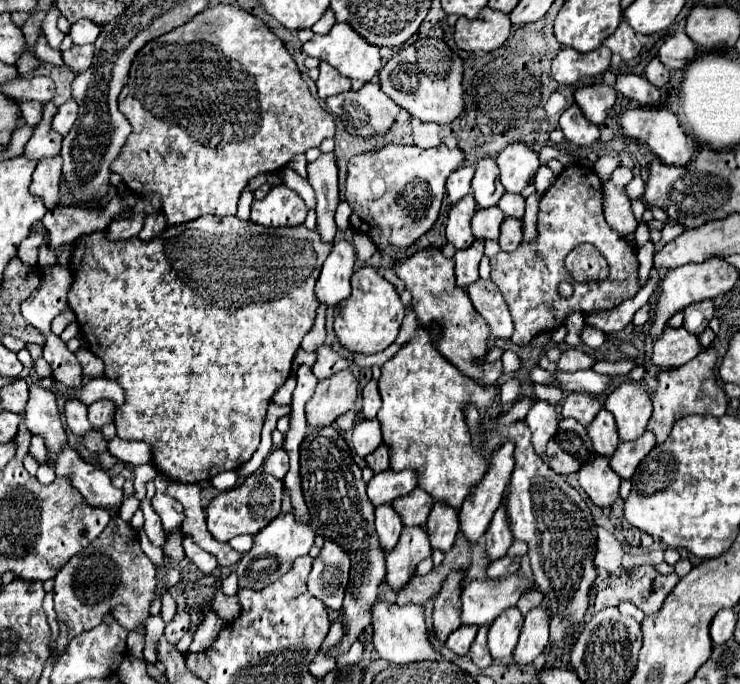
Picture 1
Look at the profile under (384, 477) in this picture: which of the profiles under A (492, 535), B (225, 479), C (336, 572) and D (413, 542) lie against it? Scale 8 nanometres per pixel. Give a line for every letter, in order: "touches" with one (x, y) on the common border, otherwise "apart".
A: apart
B: apart
C: apart
D: apart

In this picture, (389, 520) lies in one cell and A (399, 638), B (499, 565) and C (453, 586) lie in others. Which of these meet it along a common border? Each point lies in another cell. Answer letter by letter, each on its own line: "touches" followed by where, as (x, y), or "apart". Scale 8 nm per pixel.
A: apart
B: apart
C: apart

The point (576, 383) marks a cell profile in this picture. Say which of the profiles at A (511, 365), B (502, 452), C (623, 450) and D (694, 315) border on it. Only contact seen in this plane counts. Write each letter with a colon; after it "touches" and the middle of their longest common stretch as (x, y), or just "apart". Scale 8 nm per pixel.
A: apart
B: apart
C: apart
D: apart

